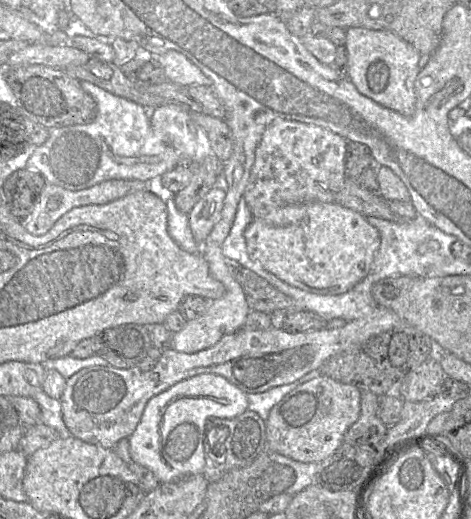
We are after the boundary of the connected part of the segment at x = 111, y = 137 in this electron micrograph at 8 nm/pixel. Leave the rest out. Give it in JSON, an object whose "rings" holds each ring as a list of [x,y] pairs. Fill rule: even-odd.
{"rings":[[[88,81],[80,82],[97,103],[95,119],[85,125],[51,129],[47,141],[27,161],[29,170],[39,171],[47,183],[79,191],[108,180],[157,183],[164,173],[183,163],[176,150],[154,132],[148,108]]]}

